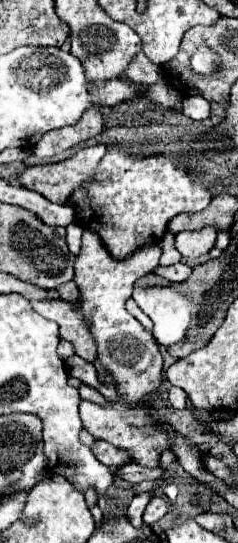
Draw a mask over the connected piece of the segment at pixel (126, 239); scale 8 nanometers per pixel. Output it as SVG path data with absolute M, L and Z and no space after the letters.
M113 149L113 151L107 151L105 157L101 159L95 181L81 189L75 189L71 199L73 199L77 219L81 221L81 227L87 227L87 229L99 233L99 237L103 239L111 257L117 261L123 261L123 259L131 257L133 251L137 251L139 247L157 243L163 237L163 233L167 231L169 219L175 217L177 213L203 211L207 207L207 203L211 201L211 195L207 193L207 185L195 183L189 175L185 175L185 163L181 159L175 159L173 153L137 159L135 155L129 155L121 149Z

